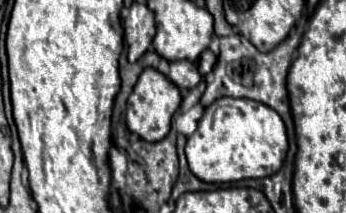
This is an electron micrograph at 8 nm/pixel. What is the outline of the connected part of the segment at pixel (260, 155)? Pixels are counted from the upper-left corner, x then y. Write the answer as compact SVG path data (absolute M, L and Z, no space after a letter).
M219 98L205 108L203 118L185 146L189 170L203 182L237 182L275 174L287 154L287 134L281 116L255 100Z

